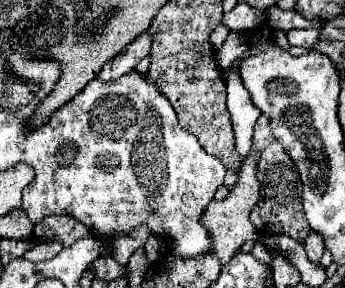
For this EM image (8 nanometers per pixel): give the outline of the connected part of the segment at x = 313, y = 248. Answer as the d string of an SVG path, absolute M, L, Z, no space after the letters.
M310 233L310 235L306 237L306 241L304 241L304 249L306 249L306 253L308 253L308 259L310 259L312 263L318 265L320 259L322 259L322 255L324 255L324 243L322 243L322 237Z

